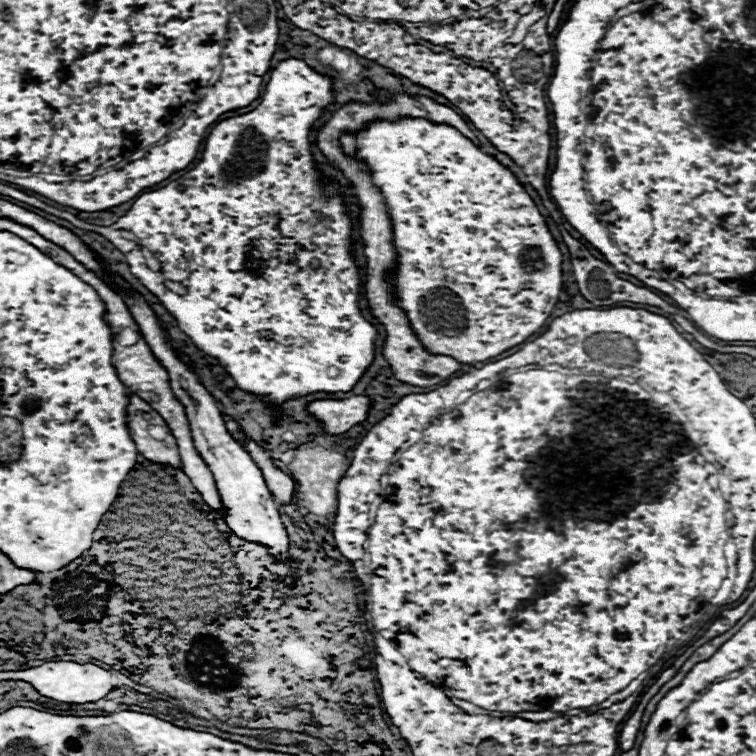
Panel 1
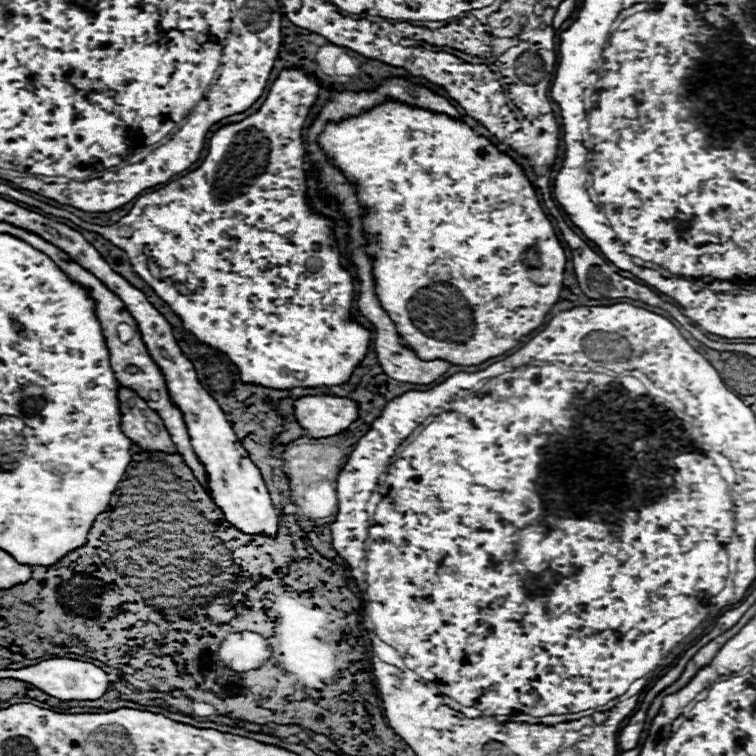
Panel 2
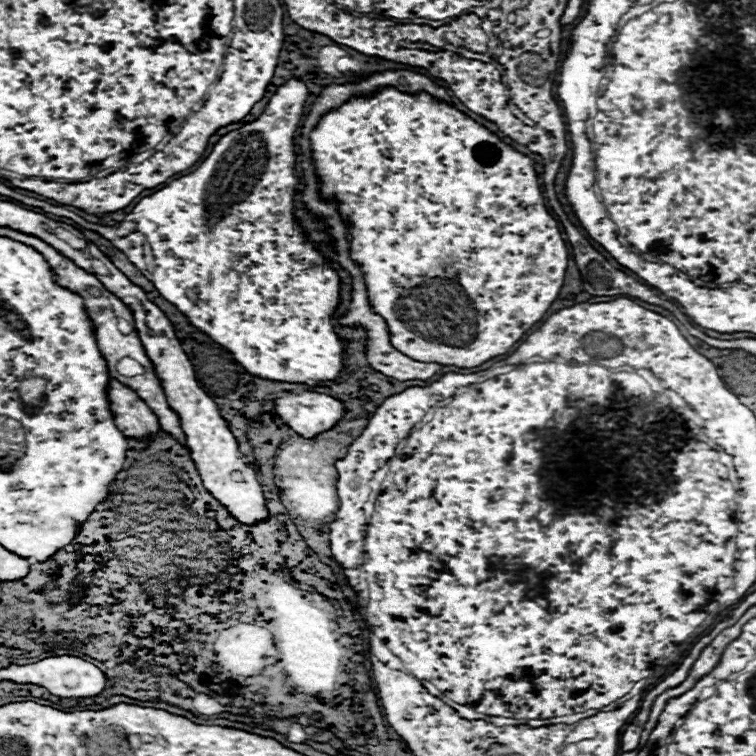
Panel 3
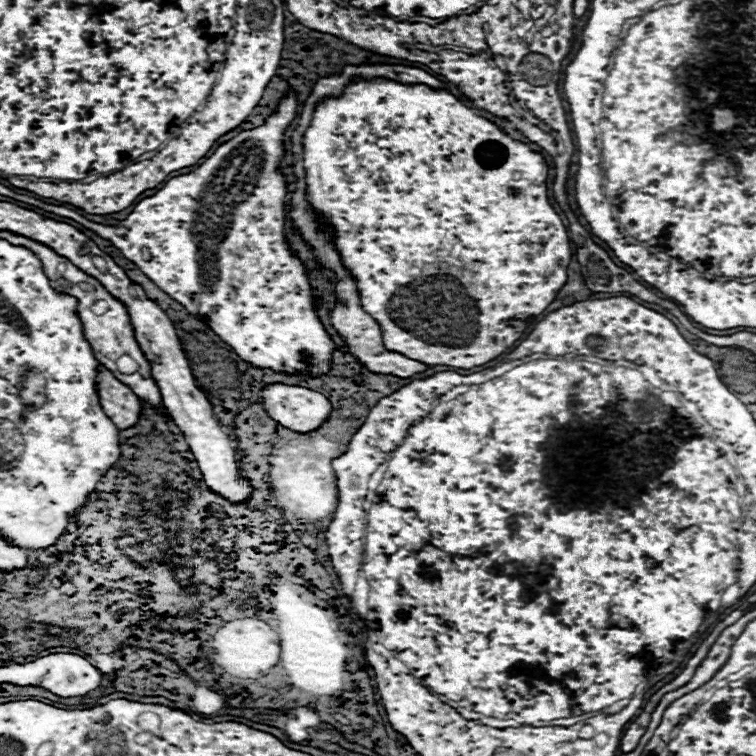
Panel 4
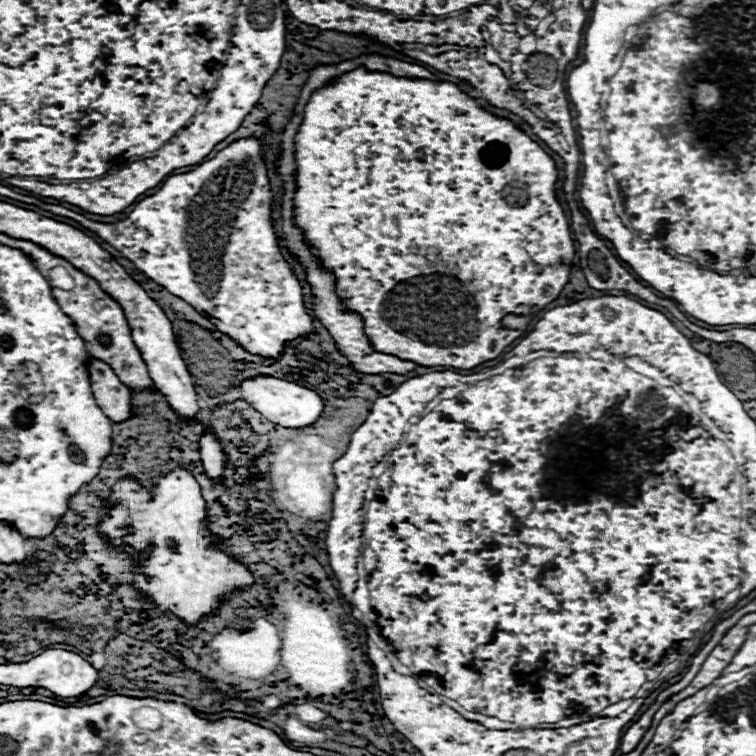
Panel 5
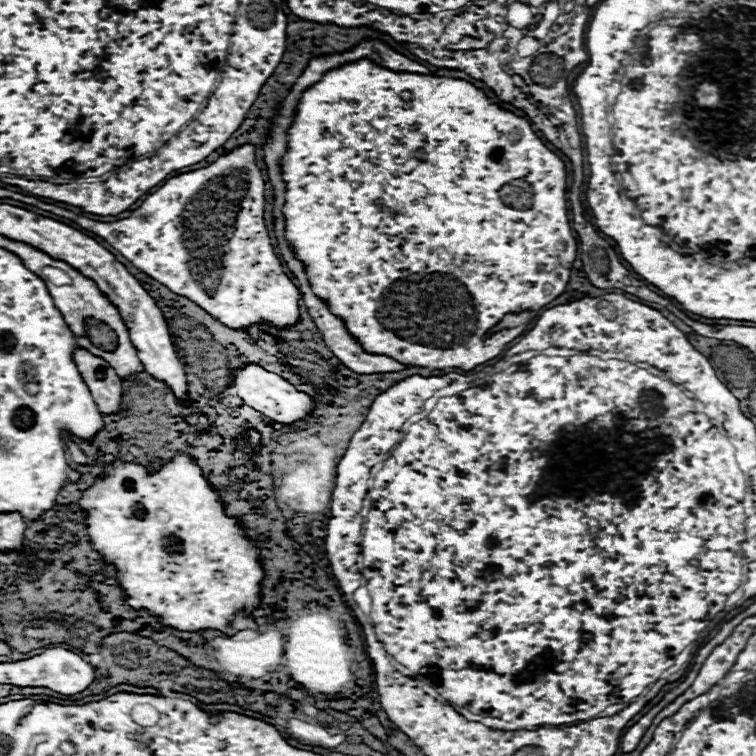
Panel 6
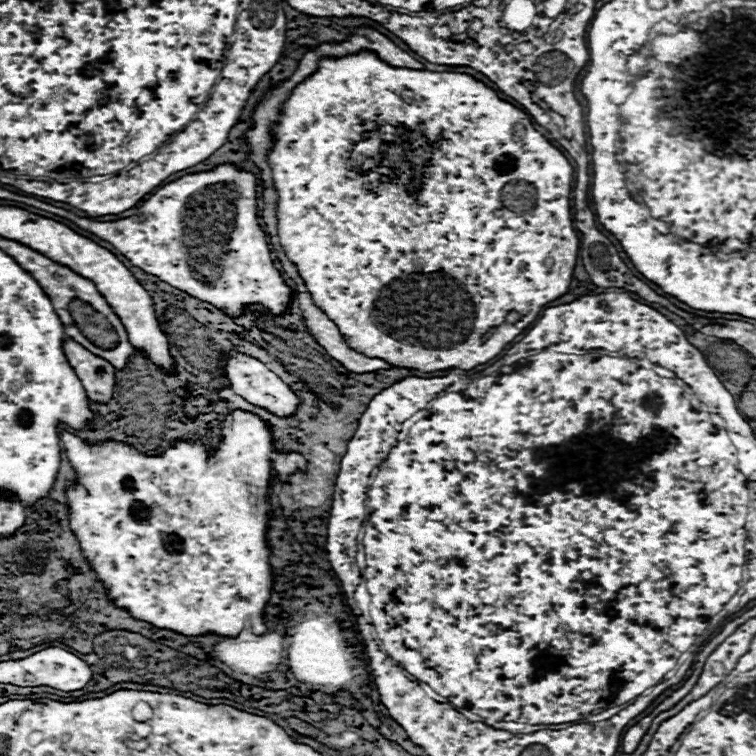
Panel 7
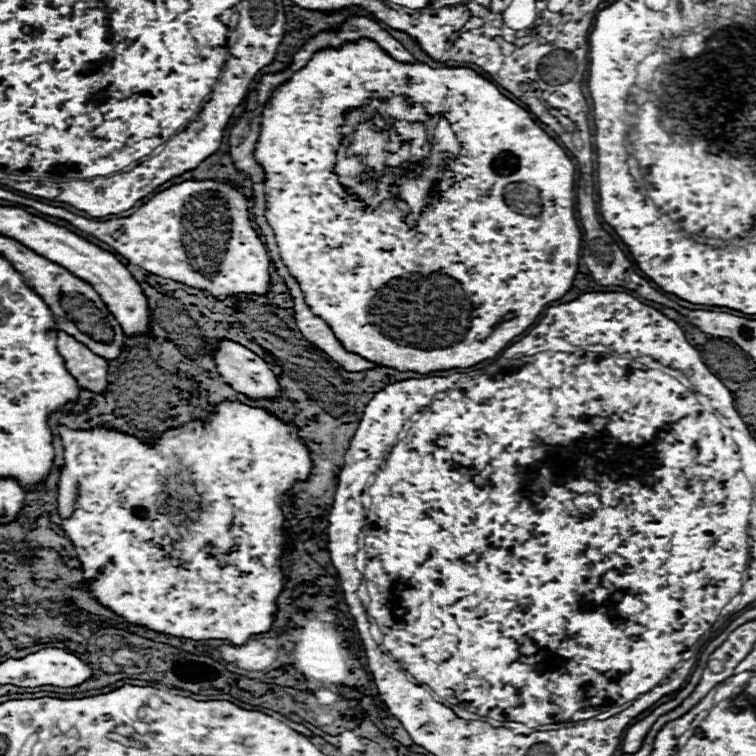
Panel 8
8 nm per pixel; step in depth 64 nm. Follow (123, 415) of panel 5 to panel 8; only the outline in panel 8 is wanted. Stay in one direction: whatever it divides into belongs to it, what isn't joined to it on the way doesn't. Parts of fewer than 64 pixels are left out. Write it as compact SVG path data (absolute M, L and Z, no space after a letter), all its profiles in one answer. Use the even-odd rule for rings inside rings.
M58 330L58 354L64 358L66 370L76 378L76 382L92 392L104 392L108 380L108 362L92 354L84 344Z

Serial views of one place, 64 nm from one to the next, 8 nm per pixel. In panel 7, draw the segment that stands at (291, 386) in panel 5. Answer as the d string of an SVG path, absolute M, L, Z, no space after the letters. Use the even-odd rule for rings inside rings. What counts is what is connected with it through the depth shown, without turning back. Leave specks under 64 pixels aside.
M236 350L228 352L226 354L226 360L224 360L224 376L228 378L230 388L238 396L242 396L250 404L260 406L260 408L266 408L266 410L270 410L270 412L274 412L278 416L288 416L298 406L298 398L294 396L294 392L272 370L268 370L258 358L252 358L252 356L242 354L242 352L236 352Z

